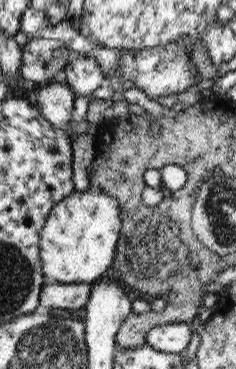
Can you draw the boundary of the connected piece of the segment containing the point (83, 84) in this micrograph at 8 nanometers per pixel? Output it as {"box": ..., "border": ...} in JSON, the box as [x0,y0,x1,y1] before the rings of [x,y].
{"box":[63,54,106,96],"border":[[[76,54],[63,73],[76,96],[88,95],[106,83],[106,77],[99,70],[97,61],[86,54]]]}

